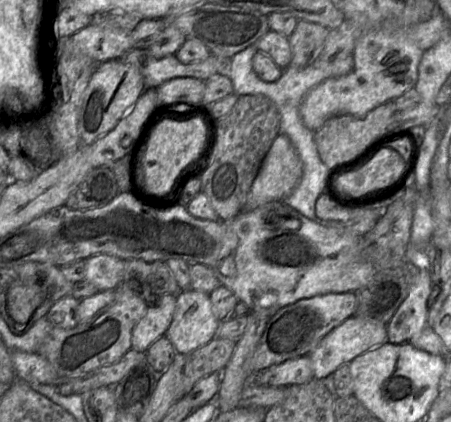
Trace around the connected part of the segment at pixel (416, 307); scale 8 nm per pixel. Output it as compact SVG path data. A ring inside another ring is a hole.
M420 269L409 294L386 326L388 342L408 342L427 325L431 291L431 269Z

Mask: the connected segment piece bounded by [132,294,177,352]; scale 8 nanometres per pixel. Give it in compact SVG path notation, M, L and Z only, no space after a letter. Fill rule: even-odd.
M163 295L157 304L150 305L132 333L132 349L146 352L159 337L166 335L176 308L177 296Z

